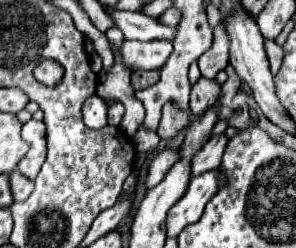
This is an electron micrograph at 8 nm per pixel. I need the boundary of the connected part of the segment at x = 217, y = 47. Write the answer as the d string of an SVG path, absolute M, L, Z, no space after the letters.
M218 25L218 27L214 29L214 45L212 45L212 49L208 49L208 51L198 59L202 77L214 79L216 73L226 67L226 63L228 63L228 45L230 45L228 35L226 35L224 27Z

